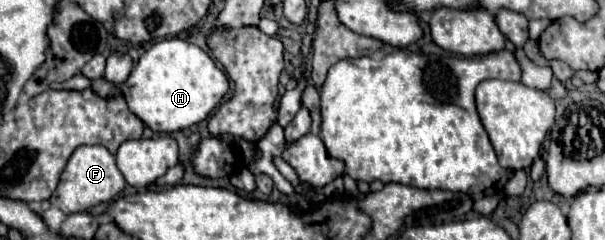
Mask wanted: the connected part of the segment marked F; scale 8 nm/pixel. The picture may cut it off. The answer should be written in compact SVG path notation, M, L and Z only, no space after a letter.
M79 146L71 154L61 174L61 182L49 200L65 214L73 214L73 212L89 210L103 202L111 202L121 194L123 188L125 188L125 178L115 164L115 156L105 146Z

